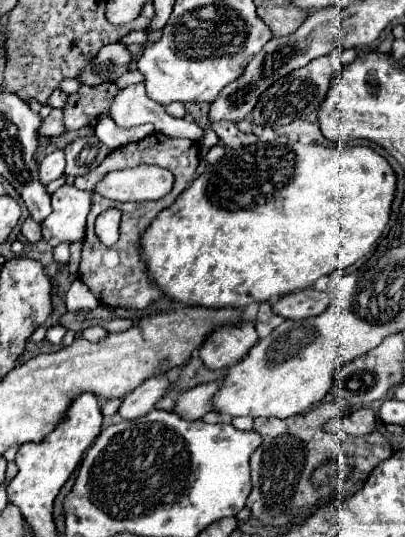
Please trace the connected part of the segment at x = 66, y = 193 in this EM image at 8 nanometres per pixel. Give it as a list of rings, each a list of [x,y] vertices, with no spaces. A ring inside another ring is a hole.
[[[66,183],[52,195],[52,213],[42,223],[42,237],[56,247],[62,241],[78,241],[85,235],[91,207],[90,193]]]

